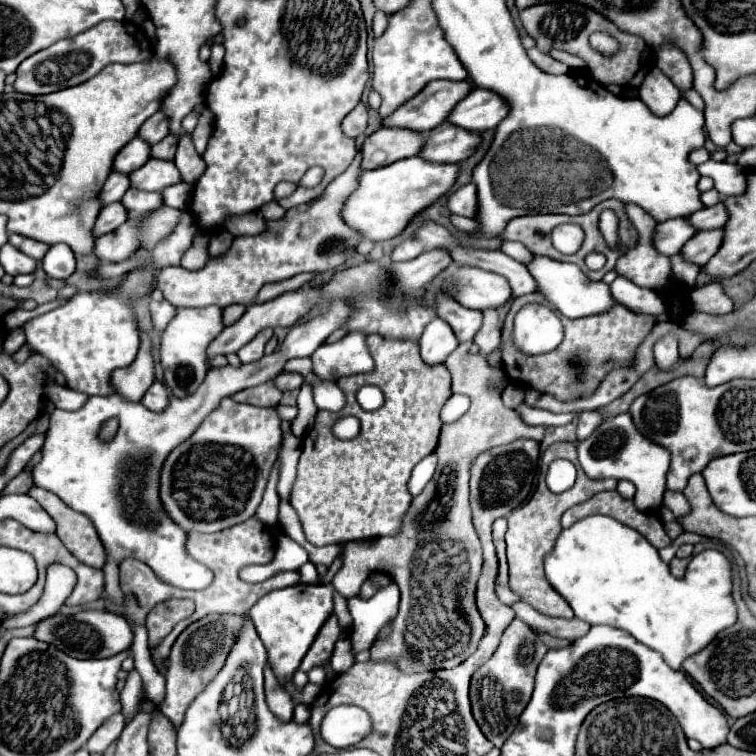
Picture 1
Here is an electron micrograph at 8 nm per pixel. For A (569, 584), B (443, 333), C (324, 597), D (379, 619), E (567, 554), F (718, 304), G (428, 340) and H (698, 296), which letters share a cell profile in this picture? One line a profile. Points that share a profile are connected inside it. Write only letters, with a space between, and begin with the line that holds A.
A E
B G
C
D
F H

